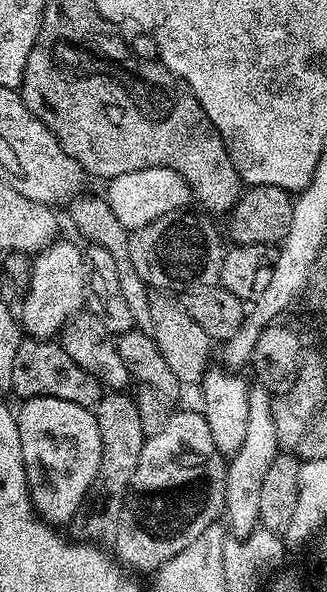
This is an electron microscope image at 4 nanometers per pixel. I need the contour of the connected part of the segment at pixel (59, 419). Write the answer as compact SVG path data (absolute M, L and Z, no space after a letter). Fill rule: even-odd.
M34 397L19 404L16 424L22 441L22 461L28 474L28 488L36 514L46 523L61 525L77 518L78 512L89 498L88 490L97 482L102 461L102 437L98 437L98 421L89 408L74 401L62 401L58 397Z

